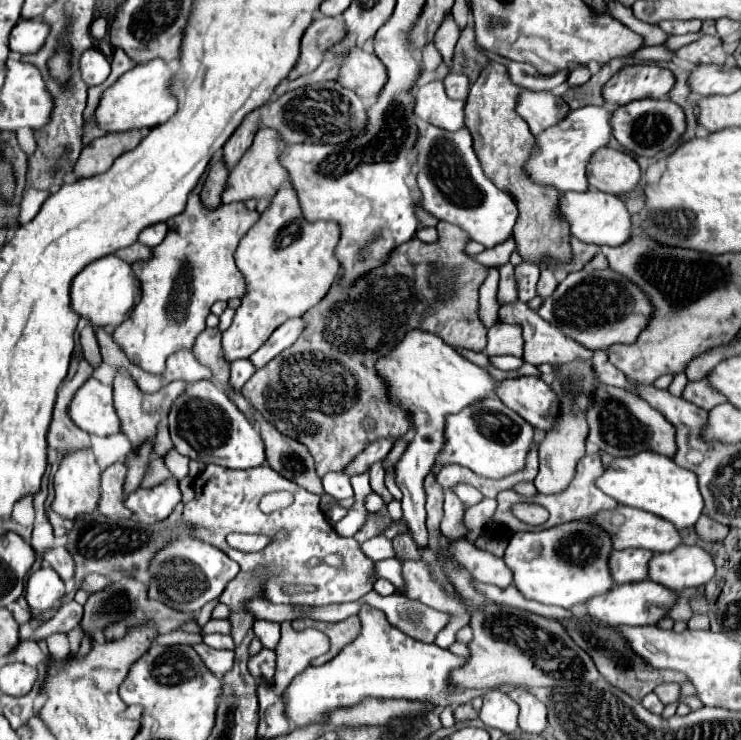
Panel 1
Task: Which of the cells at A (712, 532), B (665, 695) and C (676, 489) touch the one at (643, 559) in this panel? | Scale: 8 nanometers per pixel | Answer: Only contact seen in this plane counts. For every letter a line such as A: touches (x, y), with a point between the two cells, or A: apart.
A: apart
B: apart
C: apart

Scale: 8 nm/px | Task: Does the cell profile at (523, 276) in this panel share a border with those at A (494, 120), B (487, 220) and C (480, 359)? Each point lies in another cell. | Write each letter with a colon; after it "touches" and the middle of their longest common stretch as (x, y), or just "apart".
A: touches (530, 262)
B: apart
C: apart

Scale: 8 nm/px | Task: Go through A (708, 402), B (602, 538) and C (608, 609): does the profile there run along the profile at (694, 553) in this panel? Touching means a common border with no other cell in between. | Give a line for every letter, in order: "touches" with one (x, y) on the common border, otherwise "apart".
A: apart
B: apart
C: touches (664, 585)

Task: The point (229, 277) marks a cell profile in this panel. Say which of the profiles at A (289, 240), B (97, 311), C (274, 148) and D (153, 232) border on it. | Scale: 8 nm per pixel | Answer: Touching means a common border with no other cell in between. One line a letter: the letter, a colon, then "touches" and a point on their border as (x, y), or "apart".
A: touches (235, 260)
B: touches (140, 294)
C: touches (232, 202)
D: touches (164, 237)

